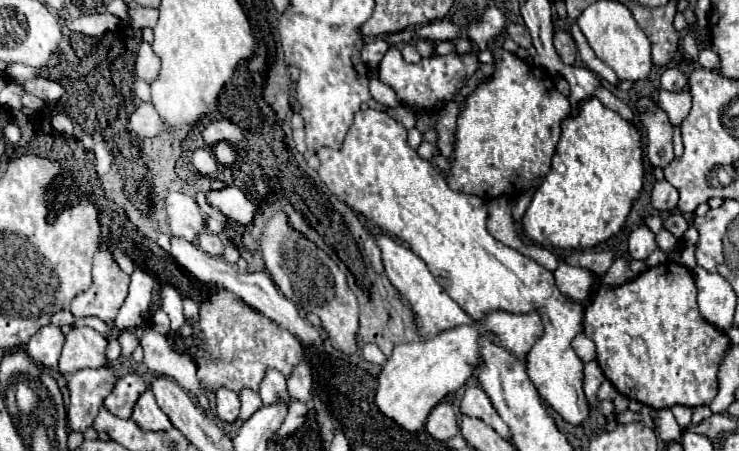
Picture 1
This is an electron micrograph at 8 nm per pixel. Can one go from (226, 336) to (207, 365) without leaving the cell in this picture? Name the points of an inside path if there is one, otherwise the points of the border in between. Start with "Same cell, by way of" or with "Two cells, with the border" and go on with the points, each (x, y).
Same cell, by way of (226, 359)

